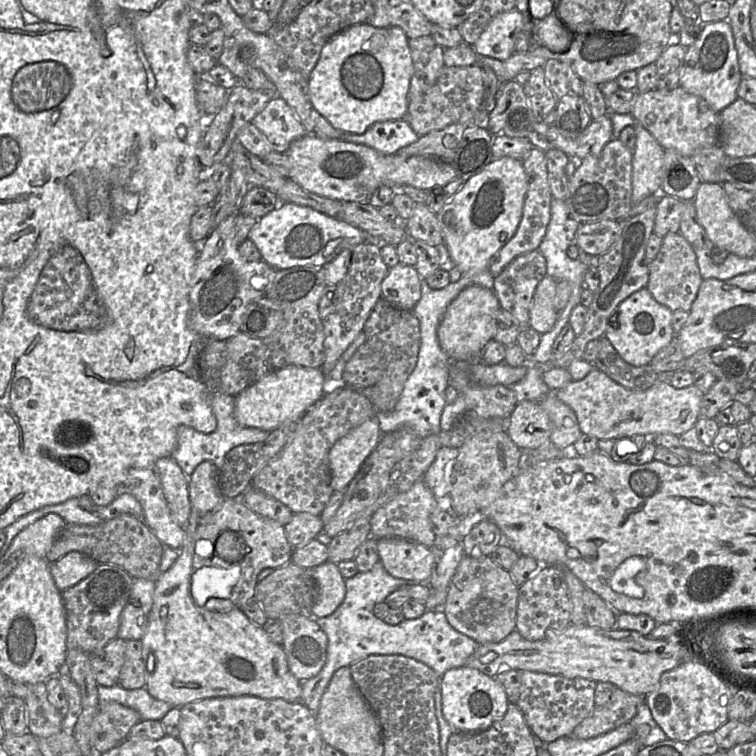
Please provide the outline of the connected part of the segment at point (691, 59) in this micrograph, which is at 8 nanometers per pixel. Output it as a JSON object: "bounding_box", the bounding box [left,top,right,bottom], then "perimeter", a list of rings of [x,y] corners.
{"bounding_box":[679,20,742,113],"perimeter":[[[720,20],[704,24],[697,40],[686,49],[679,86],[701,97],[713,111],[720,113],[738,98],[742,78],[729,22]]]}

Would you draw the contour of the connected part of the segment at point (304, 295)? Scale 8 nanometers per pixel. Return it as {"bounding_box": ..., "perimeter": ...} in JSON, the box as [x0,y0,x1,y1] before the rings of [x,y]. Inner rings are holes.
{"bounding_box":[217,266,326,396],"perimeter":[[[297,266],[278,270],[268,285],[265,296],[281,307],[282,323],[274,333],[265,338],[252,338],[241,331],[226,339],[226,360],[217,389],[236,396],[263,376],[289,365],[321,368],[325,360],[325,335],[319,303],[326,292],[324,266]]]}

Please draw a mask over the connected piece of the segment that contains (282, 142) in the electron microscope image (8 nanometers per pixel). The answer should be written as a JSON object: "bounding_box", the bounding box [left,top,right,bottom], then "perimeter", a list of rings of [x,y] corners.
{"bounding_box":[252,96,308,153],"perimeter":[[[277,96],[252,120],[273,151],[285,153],[291,143],[308,134],[284,99]]]}

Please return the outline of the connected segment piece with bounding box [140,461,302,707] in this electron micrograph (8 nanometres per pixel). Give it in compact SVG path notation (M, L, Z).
M203 461L188 476L191 513L186 528L186 539L173 565L155 581L153 606L145 635L140 640L144 648L145 665L151 658L154 671L148 675L145 688L155 699L174 707L210 697L254 696L263 699L284 699L299 702L302 699L302 682L289 670L286 654L281 645L271 641L263 627L252 623L238 607L229 612L211 611L199 606L191 595L194 534L200 518L214 511L223 501L219 485L219 469L211 461Z

